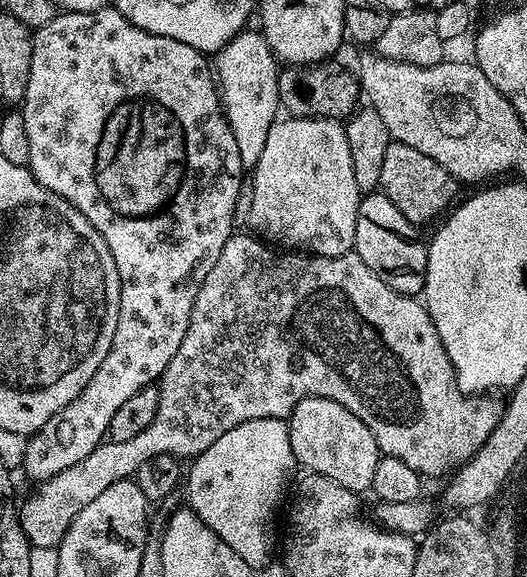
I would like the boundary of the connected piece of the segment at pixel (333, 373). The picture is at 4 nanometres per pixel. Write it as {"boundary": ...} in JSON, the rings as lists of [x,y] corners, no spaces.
{"boundary":[[[248,232],[233,233],[232,237],[226,240],[222,248],[222,256],[218,256],[214,268],[210,268],[209,274],[206,275],[206,280],[202,280],[202,288],[198,288],[198,296],[194,296],[194,312],[190,312],[190,324],[186,328],[186,336],[182,336],[182,344],[178,347],[178,352],[174,352],[174,360],[166,364],[164,373],[160,376],[158,412],[154,412],[154,420],[150,420],[150,426],[144,432],[138,432],[134,440],[101,442],[98,448],[94,448],[94,452],[90,452],[90,456],[86,456],[86,460],[78,460],[78,464],[70,464],[70,468],[62,468],[58,476],[50,476],[50,480],[39,483],[35,487],[36,491],[25,502],[19,503],[20,527],[28,538],[29,546],[59,547],[60,541],[66,536],[66,528],[74,524],[74,516],[78,516],[78,512],[82,512],[82,508],[86,508],[90,500],[106,492],[110,484],[129,481],[138,472],[138,467],[146,464],[146,460],[150,460],[150,456],[173,454],[175,458],[191,460],[197,454],[206,452],[206,448],[210,448],[210,444],[214,444],[218,436],[226,436],[230,428],[238,428],[238,424],[246,424],[250,420],[262,420],[263,418],[287,419],[293,408],[304,398],[329,398],[342,404],[342,408],[350,408],[350,412],[354,412],[354,416],[358,416],[358,420],[362,420],[362,424],[370,428],[381,455],[402,460],[402,464],[410,464],[410,468],[414,468],[414,472],[422,476],[444,473],[447,475],[453,468],[463,466],[475,456],[490,434],[494,432],[501,418],[501,403],[498,404],[492,399],[495,397],[469,396],[457,388],[456,373],[450,364],[450,358],[446,356],[446,348],[434,328],[434,320],[430,320],[428,308],[423,301],[417,300],[411,294],[399,294],[394,288],[390,288],[390,284],[381,280],[355,252],[333,258],[318,258],[303,252],[281,252],[265,244],[259,237],[246,233]]]}

